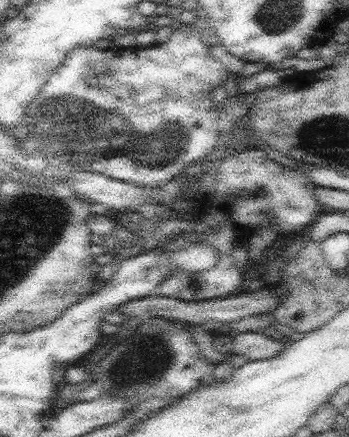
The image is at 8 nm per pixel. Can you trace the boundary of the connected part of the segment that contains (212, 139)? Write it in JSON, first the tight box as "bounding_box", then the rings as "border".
{"bounding_box":[23,24,298,188],"border":[[[178,24],[174,26],[174,33],[167,39],[166,43],[157,43],[153,47],[138,48],[137,46],[121,48],[120,46],[112,45],[108,49],[98,50],[96,47],[78,47],[76,50],[72,50],[69,56],[61,63],[56,71],[50,76],[50,79],[45,83],[42,91],[29,103],[27,107],[27,113],[30,115],[30,121],[26,121],[26,117],[23,119],[23,123],[26,123],[26,127],[30,129],[30,139],[32,139],[32,146],[35,147],[34,155],[42,155],[42,143],[46,145],[46,157],[48,161],[52,159],[52,165],[56,165],[54,161],[62,161],[62,167],[64,163],[70,165],[70,169],[74,167],[77,171],[90,171],[97,174],[107,175],[111,179],[118,179],[122,182],[134,183],[138,187],[154,187],[154,188],[166,188],[170,186],[170,182],[176,179],[188,166],[194,165],[199,159],[208,157],[218,146],[217,143],[220,139],[219,134],[219,109],[214,109],[212,104],[212,91],[218,87],[218,85],[224,85],[229,77],[234,77],[237,85],[241,88],[240,91],[244,93],[259,92],[269,87],[277,86],[281,84],[286,78],[292,77],[298,73],[296,68],[291,67],[280,70],[264,70],[255,73],[251,76],[244,76],[241,72],[233,74],[226,68],[226,65],[222,64],[220,60],[213,57],[210,54],[210,46],[208,43],[204,43],[200,37],[200,33],[195,24],[186,26],[186,24]]]}

